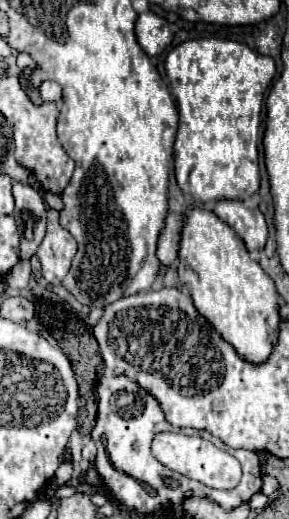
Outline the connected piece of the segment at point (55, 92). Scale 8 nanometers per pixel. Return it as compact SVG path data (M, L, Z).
M43 82L41 84L41 98L45 102L59 102L61 100L61 86L57 82Z

